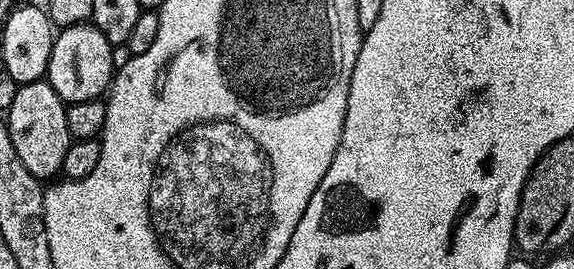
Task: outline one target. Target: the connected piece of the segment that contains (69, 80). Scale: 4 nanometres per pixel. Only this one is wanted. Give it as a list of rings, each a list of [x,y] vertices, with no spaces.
[[[81,24],[63,27],[52,40],[46,80],[65,104],[100,98],[114,82],[111,52],[112,46],[106,40],[106,36],[98,32],[96,26]]]

